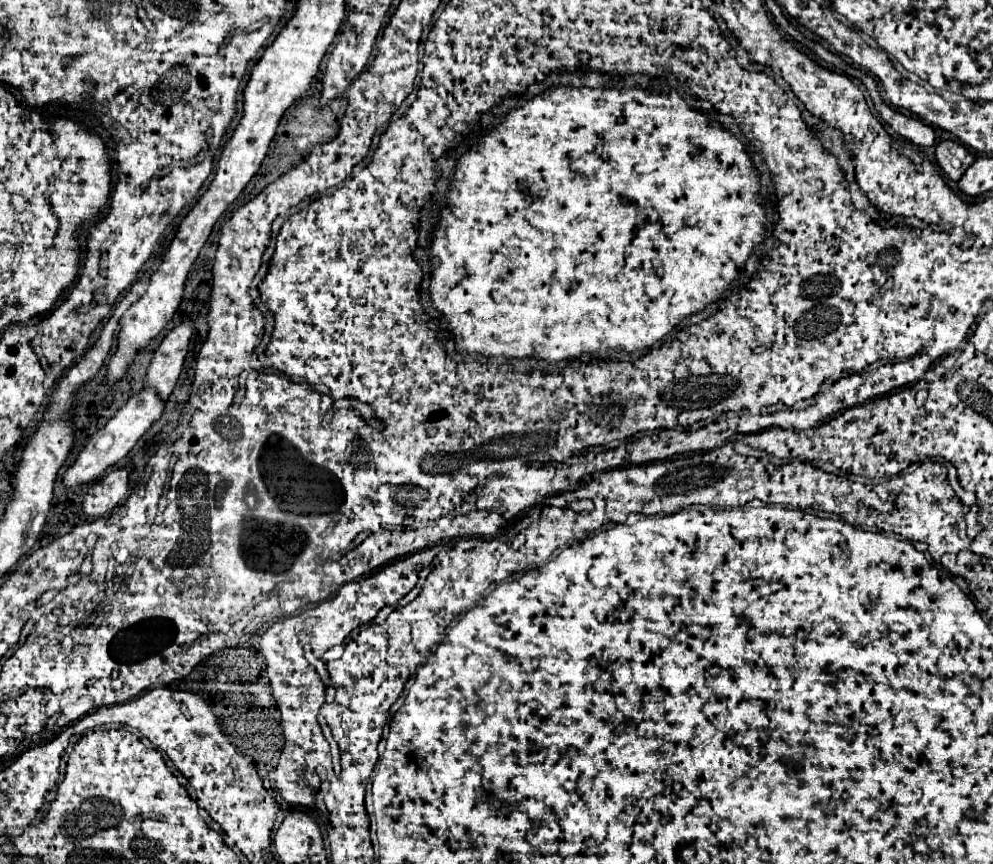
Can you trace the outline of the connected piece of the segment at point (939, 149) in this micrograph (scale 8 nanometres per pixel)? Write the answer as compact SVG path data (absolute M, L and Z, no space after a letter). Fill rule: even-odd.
M942 141L936 145L936 161L938 165L942 167L942 171L952 179L952 181L958 181L964 171L970 167L970 163L974 163L974 155L960 143L956 141ZM958 157L962 161L962 167L960 169L954 169L952 167L952 159Z

